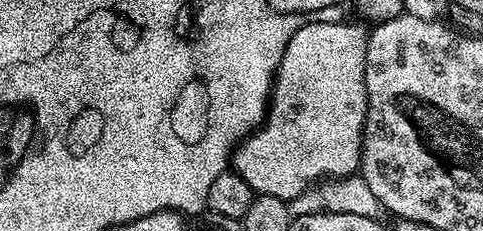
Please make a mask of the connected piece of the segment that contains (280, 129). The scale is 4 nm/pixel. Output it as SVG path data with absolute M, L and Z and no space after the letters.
M306 21L303 22L302 27L296 28L292 33L292 41L288 41L286 52L278 66L278 72L274 75L274 90L270 93L270 105L262 126L246 136L232 152L233 170L248 183L255 194L289 200L303 193L313 183L323 179L347 178L353 176L361 168L362 130L368 109L368 93L364 81L368 31L367 28L361 27L361 25L363 26L361 22L358 23L310 23L310 21Z

